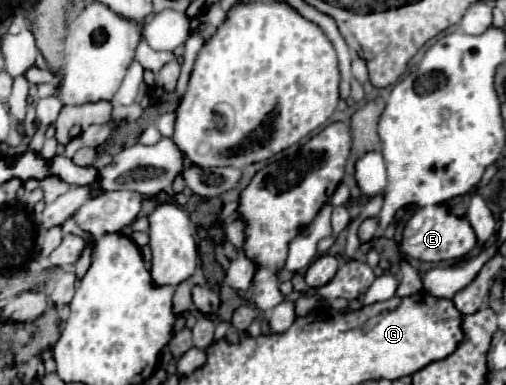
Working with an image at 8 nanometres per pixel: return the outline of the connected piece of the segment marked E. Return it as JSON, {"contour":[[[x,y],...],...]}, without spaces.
{"contour":[[[443,205],[423,207],[415,211],[415,215],[405,225],[405,237],[401,243],[401,249],[419,261],[431,261],[431,263],[453,263],[463,257],[467,257],[469,251],[477,247],[477,237],[467,219],[451,215]]]}

